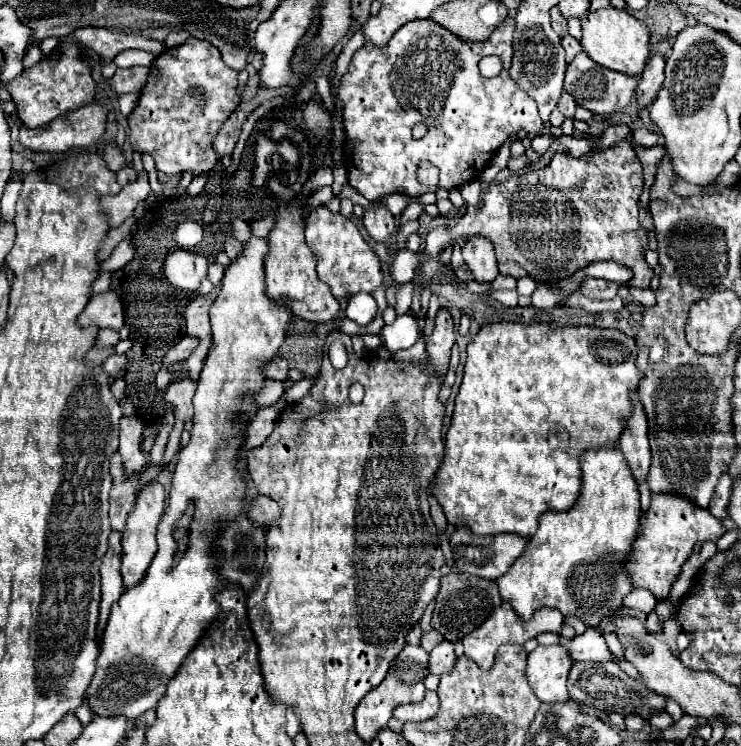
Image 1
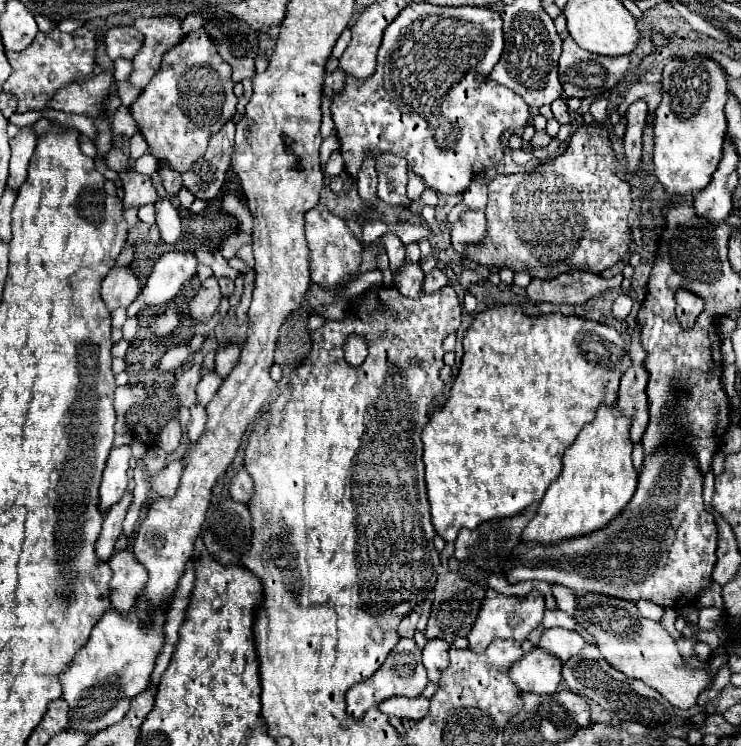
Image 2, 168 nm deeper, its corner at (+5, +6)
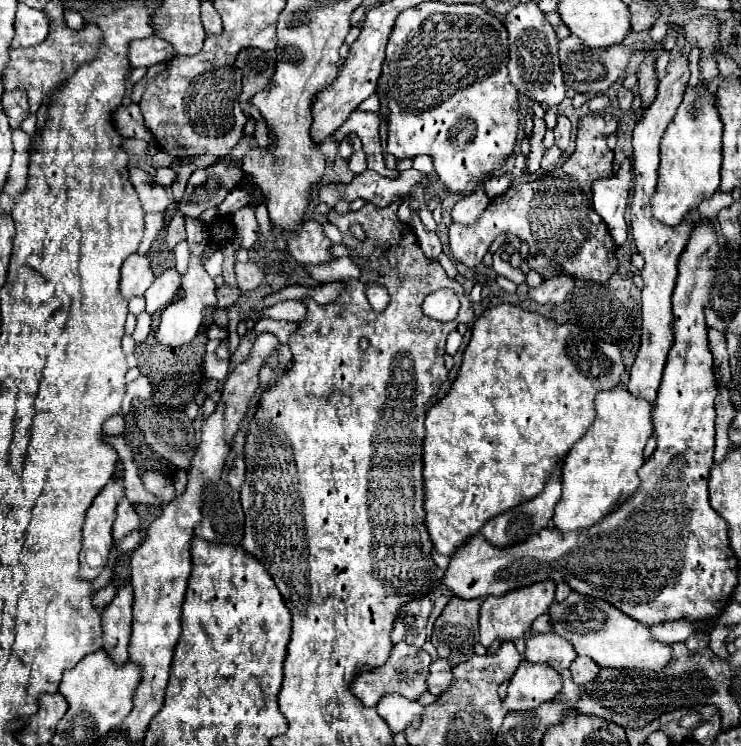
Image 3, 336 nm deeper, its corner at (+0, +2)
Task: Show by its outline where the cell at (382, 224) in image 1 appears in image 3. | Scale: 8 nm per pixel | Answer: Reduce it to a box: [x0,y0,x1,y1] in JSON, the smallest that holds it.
[335,110,397,178]

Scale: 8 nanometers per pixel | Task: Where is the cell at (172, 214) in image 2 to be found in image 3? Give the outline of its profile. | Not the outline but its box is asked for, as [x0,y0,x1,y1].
[173,242,189,276]

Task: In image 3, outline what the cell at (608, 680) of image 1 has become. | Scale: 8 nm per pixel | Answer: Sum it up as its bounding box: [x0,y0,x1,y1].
[571,656,599,686]

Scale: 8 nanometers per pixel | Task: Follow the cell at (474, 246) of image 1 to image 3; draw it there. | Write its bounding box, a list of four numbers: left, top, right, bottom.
[451,184,491,224]

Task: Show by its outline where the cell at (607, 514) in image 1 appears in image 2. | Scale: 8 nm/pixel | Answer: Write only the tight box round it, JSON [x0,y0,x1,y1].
[520,406,636,546]

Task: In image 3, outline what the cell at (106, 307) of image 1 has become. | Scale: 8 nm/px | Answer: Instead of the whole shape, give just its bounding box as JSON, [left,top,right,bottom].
[121,254,155,298]

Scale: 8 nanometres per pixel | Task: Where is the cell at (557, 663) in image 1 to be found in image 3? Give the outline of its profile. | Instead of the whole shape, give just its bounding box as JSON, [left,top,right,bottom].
[503,660,561,712]

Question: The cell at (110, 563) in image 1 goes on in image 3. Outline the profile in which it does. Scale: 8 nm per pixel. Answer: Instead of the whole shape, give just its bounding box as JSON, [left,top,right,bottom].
[113,498,139,540]

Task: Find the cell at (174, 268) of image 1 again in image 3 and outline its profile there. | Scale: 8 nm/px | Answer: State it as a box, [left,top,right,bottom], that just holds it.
[145,268,181,314]

